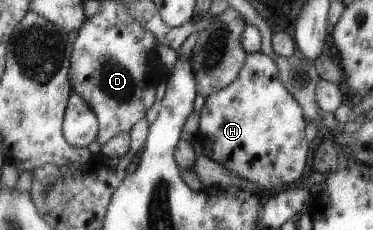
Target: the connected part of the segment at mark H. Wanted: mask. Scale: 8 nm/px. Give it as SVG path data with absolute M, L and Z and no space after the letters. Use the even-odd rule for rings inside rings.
M249 53L239 69L237 77L217 93L205 98L200 111L199 127L196 135L203 147L202 155L223 165L227 171L239 175L241 179L261 187L265 192L273 191L273 187L289 185L291 181L299 179L307 163L309 145L303 135L303 115L301 107L297 105L295 97L285 91L285 85L279 81L277 67L271 57L259 53Z

